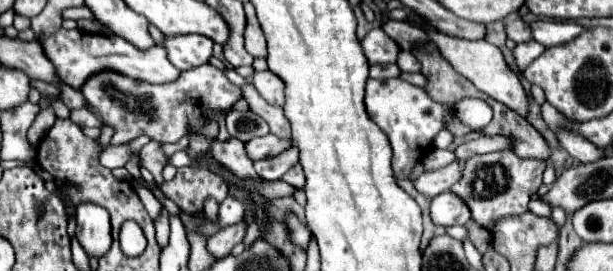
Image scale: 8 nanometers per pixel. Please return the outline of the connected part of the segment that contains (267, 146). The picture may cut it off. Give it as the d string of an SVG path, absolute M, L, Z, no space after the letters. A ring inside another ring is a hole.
M272 133L264 135L264 137L258 137L258 139L252 139L250 143L246 143L246 151L248 151L252 161L266 159L266 157L276 157L276 155L284 153L290 147L292 147L290 139L278 139Z

